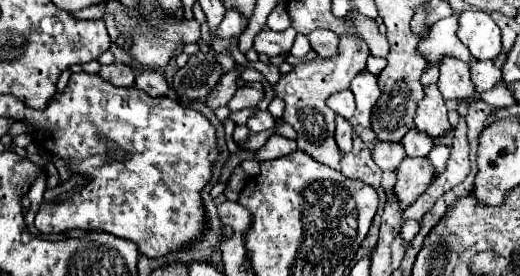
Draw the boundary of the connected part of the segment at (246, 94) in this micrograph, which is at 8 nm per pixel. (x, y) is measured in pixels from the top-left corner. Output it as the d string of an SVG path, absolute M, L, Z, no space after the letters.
M250 87L238 89L236 95L232 97L232 101L228 101L228 109L230 109L230 113L236 113L244 107L256 107L262 97L264 97L264 91L256 91L256 89L250 89Z

